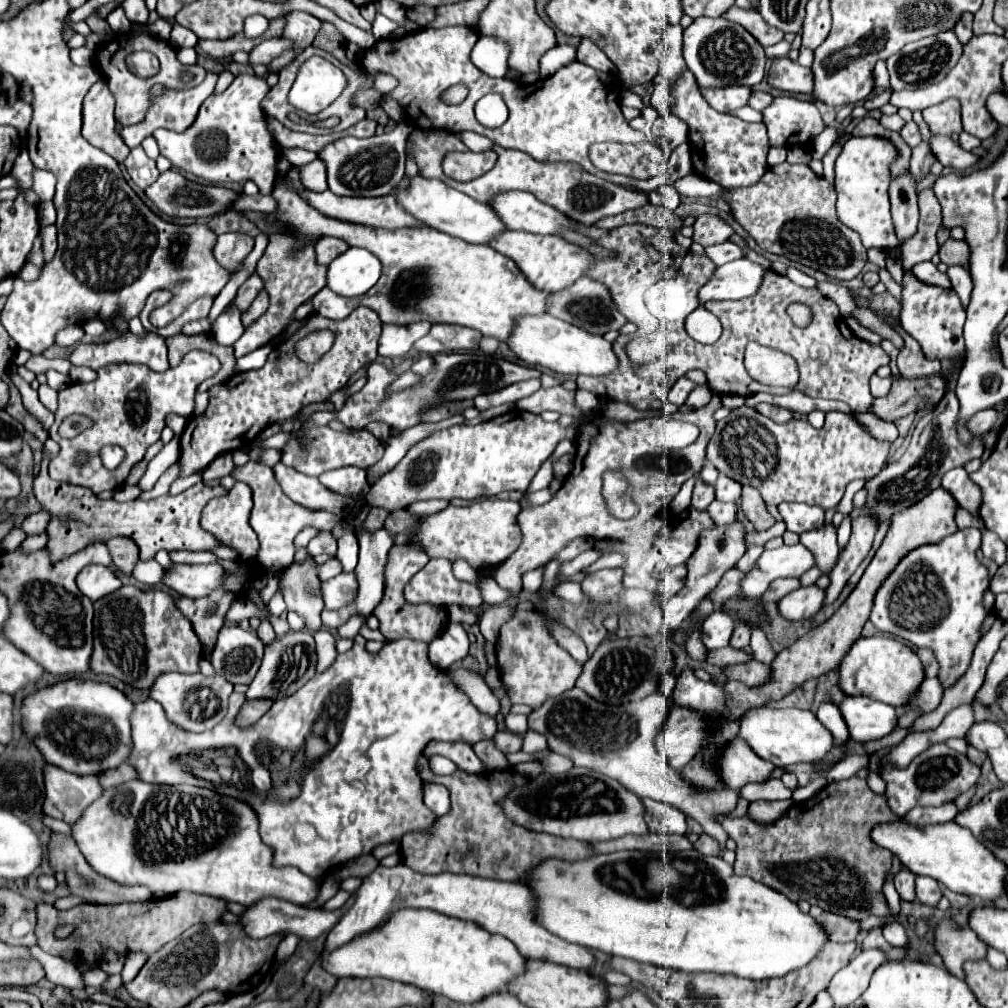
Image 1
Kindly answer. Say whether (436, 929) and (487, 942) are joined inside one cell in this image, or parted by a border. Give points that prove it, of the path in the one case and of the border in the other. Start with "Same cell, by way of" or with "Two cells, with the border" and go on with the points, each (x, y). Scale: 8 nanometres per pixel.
Same cell, by way of (461, 944)

